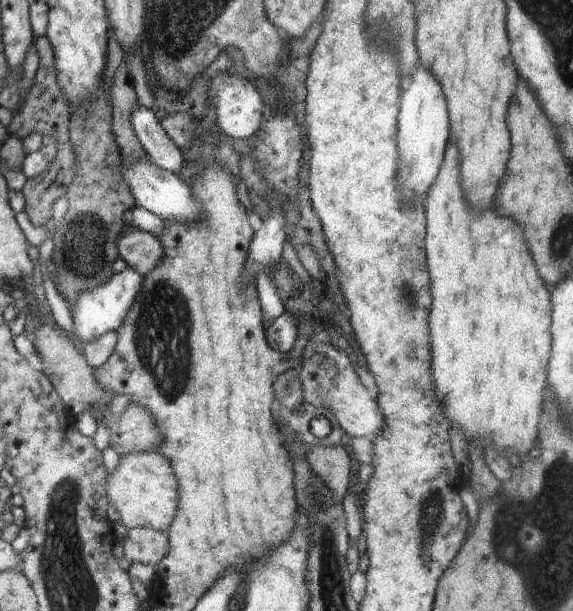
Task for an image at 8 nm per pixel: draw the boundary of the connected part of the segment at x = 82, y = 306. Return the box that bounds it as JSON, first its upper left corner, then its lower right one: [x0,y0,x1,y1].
[70,262,142,341]

